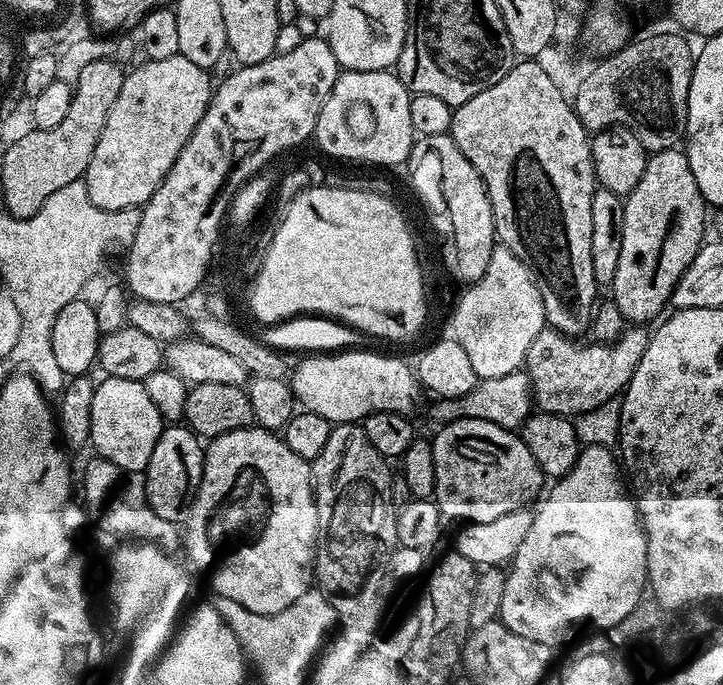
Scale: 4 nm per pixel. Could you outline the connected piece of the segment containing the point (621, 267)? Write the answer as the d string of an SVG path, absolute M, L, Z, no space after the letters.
M683 147L648 156L638 186L624 200L622 251L610 285L610 298L625 321L644 326L669 307L676 281L705 243L704 208L705 198L698 190L698 182L694 182L694 170L690 170L688 153Z

